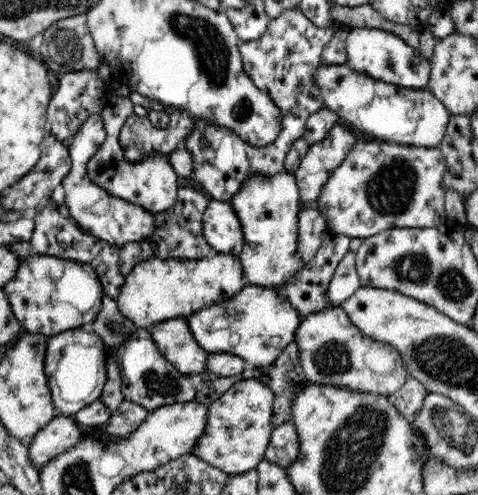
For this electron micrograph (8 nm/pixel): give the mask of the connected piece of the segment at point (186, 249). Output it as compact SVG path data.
M178 188L172 208L155 214L154 234L148 238L154 256L161 259L200 260L217 255L216 250L208 244L202 235L202 218L209 199L208 195L195 188Z

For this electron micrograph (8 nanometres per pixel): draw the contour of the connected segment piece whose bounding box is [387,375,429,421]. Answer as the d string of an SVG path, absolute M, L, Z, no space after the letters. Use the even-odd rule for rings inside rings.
M407 375L404 386L387 398L407 421L412 421L414 416L422 409L426 396L429 396L429 391L424 384Z

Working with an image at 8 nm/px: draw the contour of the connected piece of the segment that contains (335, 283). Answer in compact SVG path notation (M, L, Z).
M348 250L344 258L338 262L334 276L330 279L326 297L328 306L340 307L361 287L358 273L355 269L355 252Z

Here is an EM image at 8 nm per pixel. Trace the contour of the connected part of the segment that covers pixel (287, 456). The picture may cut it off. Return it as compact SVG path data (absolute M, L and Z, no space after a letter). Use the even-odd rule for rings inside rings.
M287 421L285 424L273 428L270 443L266 448L265 459L286 469L298 457L298 434L294 424Z

